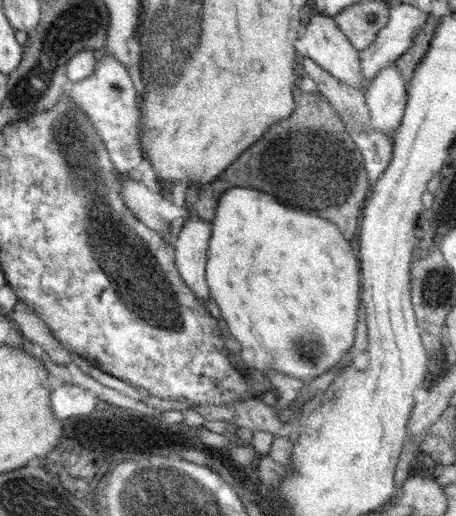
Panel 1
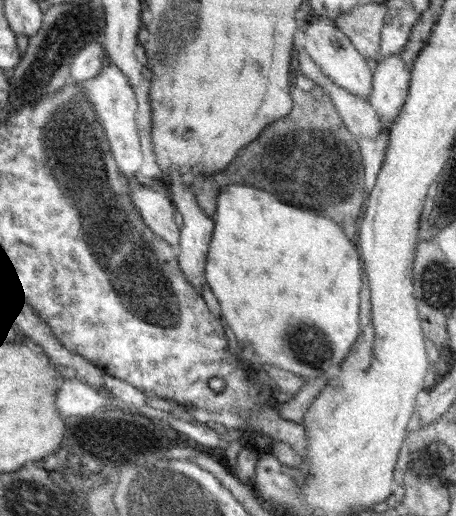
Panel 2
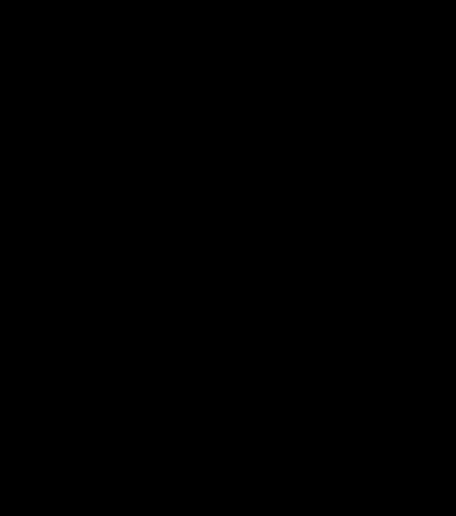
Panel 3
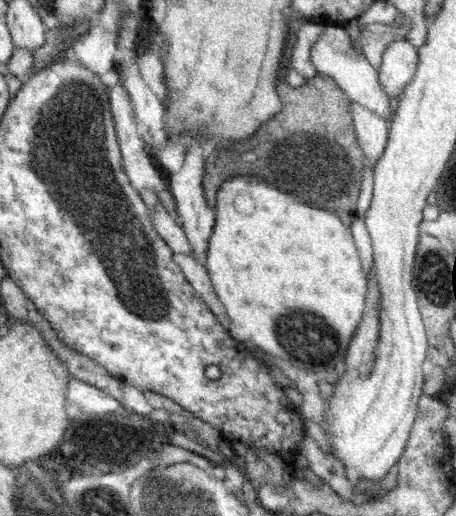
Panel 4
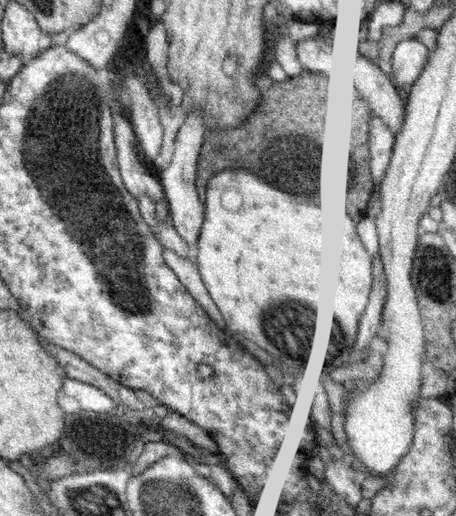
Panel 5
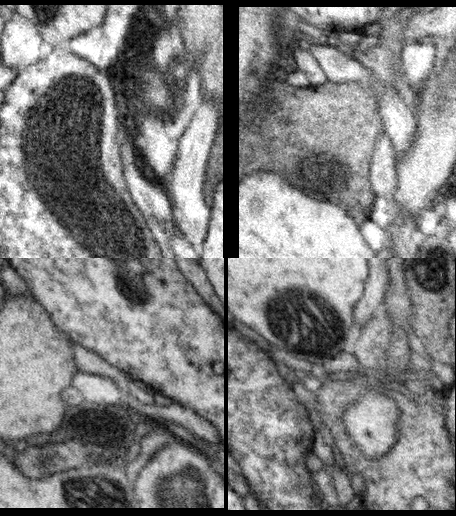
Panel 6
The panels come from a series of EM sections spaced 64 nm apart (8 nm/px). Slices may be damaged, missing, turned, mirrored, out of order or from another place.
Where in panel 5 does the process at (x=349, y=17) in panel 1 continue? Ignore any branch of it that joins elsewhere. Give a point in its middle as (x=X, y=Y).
(x=413, y=21)

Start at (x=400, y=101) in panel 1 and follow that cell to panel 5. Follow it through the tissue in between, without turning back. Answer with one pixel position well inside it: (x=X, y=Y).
(x=410, y=58)

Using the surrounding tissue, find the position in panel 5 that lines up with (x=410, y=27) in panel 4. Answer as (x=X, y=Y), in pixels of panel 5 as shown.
(x=416, y=28)

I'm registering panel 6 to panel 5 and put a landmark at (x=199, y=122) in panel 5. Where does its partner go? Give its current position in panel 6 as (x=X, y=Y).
(x=204, y=128)

